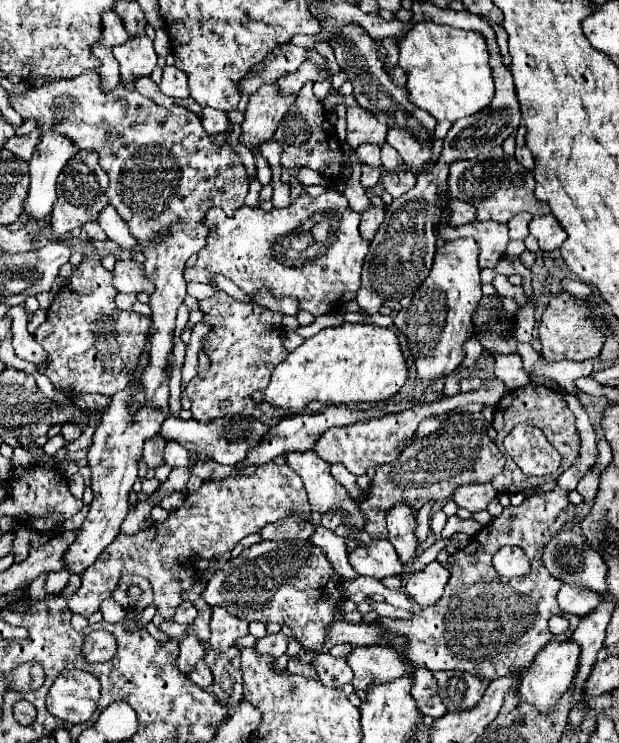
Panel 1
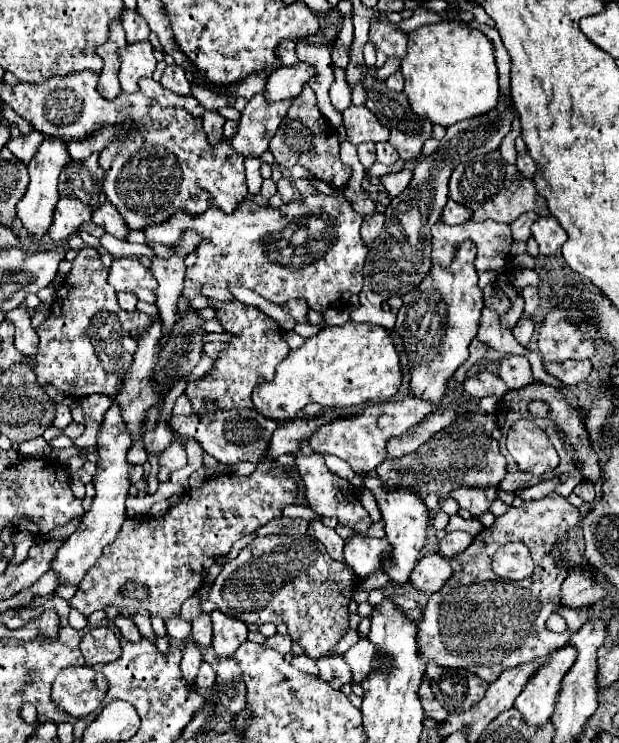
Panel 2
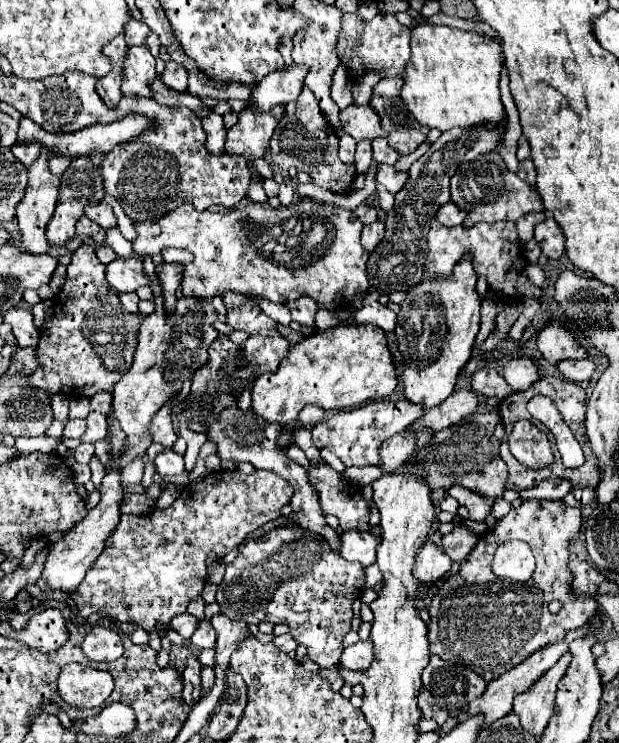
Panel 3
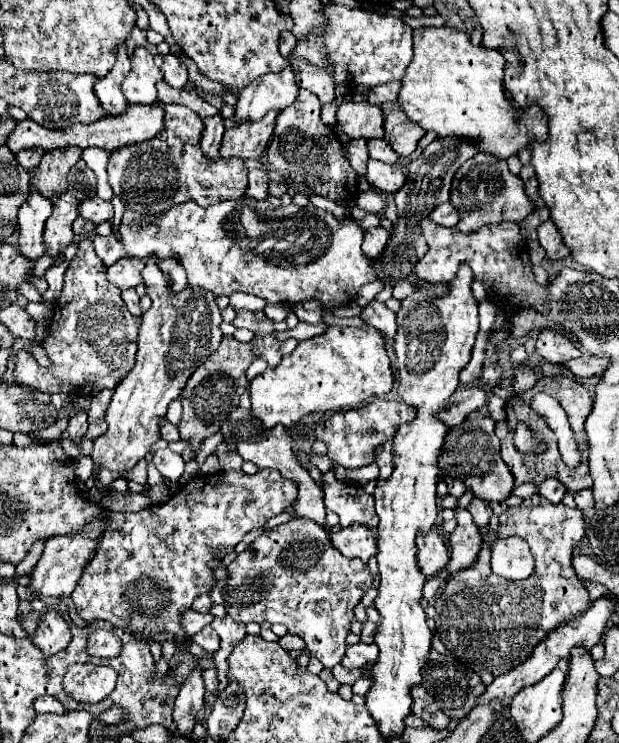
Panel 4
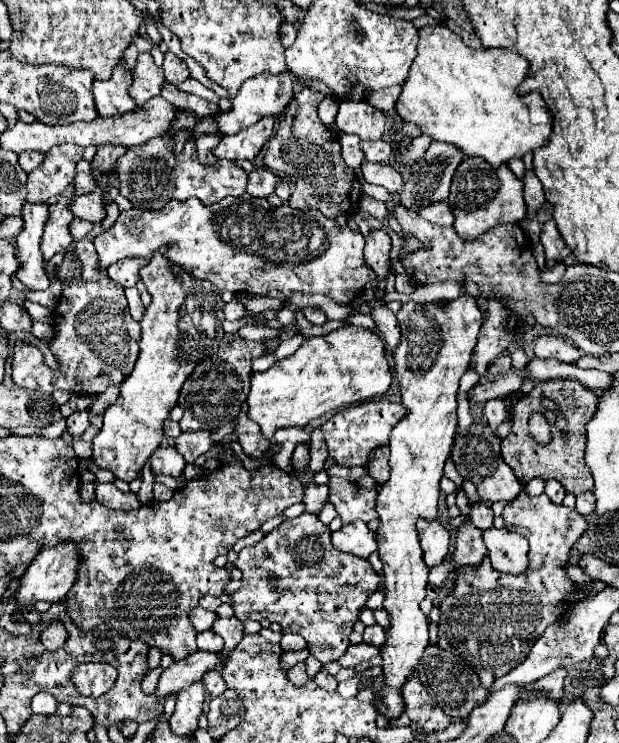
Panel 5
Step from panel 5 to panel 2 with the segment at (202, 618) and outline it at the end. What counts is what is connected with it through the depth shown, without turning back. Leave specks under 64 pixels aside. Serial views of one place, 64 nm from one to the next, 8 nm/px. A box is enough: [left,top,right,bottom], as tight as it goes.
[166,616,192,640]

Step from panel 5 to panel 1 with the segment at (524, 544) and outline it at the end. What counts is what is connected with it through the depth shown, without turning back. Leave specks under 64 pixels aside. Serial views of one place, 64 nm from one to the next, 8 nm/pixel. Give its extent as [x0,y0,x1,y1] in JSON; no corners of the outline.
[494,546,530,576]

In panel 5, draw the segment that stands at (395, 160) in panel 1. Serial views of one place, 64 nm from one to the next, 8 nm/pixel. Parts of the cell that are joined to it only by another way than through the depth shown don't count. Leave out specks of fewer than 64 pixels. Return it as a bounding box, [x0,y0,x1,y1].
[360,140,392,162]

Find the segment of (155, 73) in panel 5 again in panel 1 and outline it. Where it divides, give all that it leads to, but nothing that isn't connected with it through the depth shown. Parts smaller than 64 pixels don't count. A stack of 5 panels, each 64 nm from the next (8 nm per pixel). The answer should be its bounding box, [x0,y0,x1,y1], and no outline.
[112,34,156,90]

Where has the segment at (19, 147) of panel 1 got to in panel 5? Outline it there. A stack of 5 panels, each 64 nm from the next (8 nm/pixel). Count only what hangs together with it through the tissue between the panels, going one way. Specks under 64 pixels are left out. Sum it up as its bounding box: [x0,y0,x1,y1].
[18,152,44,172]

